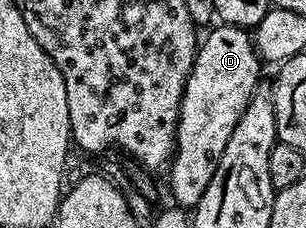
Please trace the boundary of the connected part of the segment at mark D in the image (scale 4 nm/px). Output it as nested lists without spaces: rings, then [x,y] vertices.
[[[220,23],[218,27],[212,27],[204,40],[202,37],[180,102],[175,155],[171,157],[169,173],[171,196],[175,199],[172,201],[184,210],[193,210],[201,202],[201,194],[205,194],[205,186],[209,186],[217,162],[221,162],[221,154],[225,154],[237,118],[241,118],[245,106],[249,106],[249,98],[261,83],[261,61],[252,33],[232,24]]]

